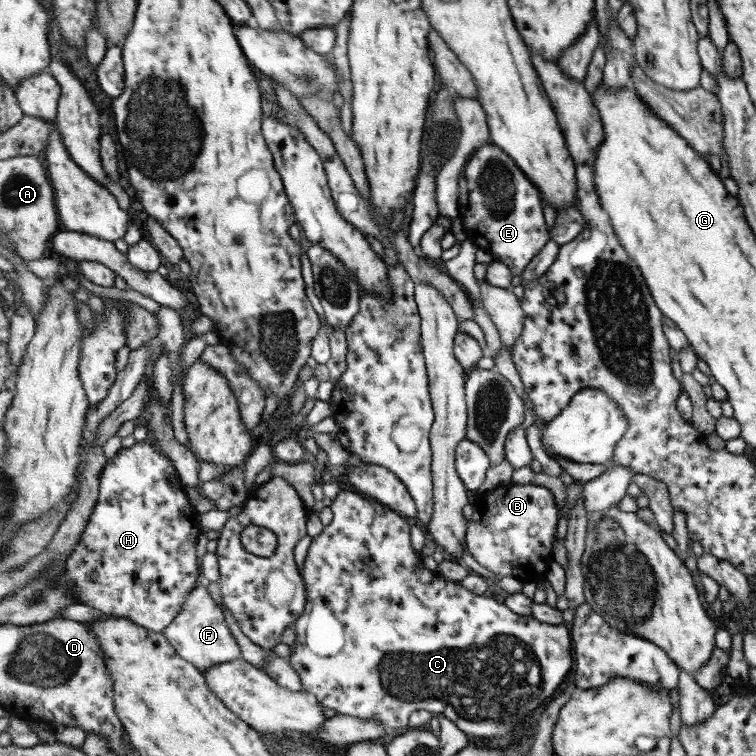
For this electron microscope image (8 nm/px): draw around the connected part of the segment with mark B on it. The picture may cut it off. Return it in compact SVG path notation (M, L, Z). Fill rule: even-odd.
M510 482L501 484L495 491L479 493L476 500L476 512L468 520L467 544L469 553L478 564L495 575L510 576L519 581L533 581L533 576L545 576L547 564L553 560L553 540L559 528L559 508L555 496L545 486L528 483L520 485Z

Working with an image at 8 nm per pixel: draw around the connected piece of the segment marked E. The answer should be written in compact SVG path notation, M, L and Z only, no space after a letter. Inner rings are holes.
M494 143L478 148L467 160L464 171L460 174L459 193L460 217L466 239L507 264L515 276L519 276L527 268L527 264L543 250L543 246L552 240L543 216L541 189L520 170L513 158Z

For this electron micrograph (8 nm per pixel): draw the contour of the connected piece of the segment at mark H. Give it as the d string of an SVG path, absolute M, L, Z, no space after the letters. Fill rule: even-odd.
M150 436L145 440L135 442L133 446L127 449L121 449L115 458L109 460L100 476L100 495L94 506L94 513L90 516L86 530L80 536L81 541L75 546L75 552L71 554L71 558L66 562L69 583L71 583L71 587L75 587L75 595L79 597L80 602L83 602L83 605L88 605L105 614L115 614L115 616L127 618L127 620L131 620L153 633L164 633L177 619L177 615L185 607L185 601L189 598L191 592L197 589L197 584L202 580L201 559L197 558L197 543L199 543L200 534L202 533L201 514L189 504L189 498L187 498L187 492L185 492L183 485L184 481L180 479L180 473L177 472L176 465L157 448L155 441Z

